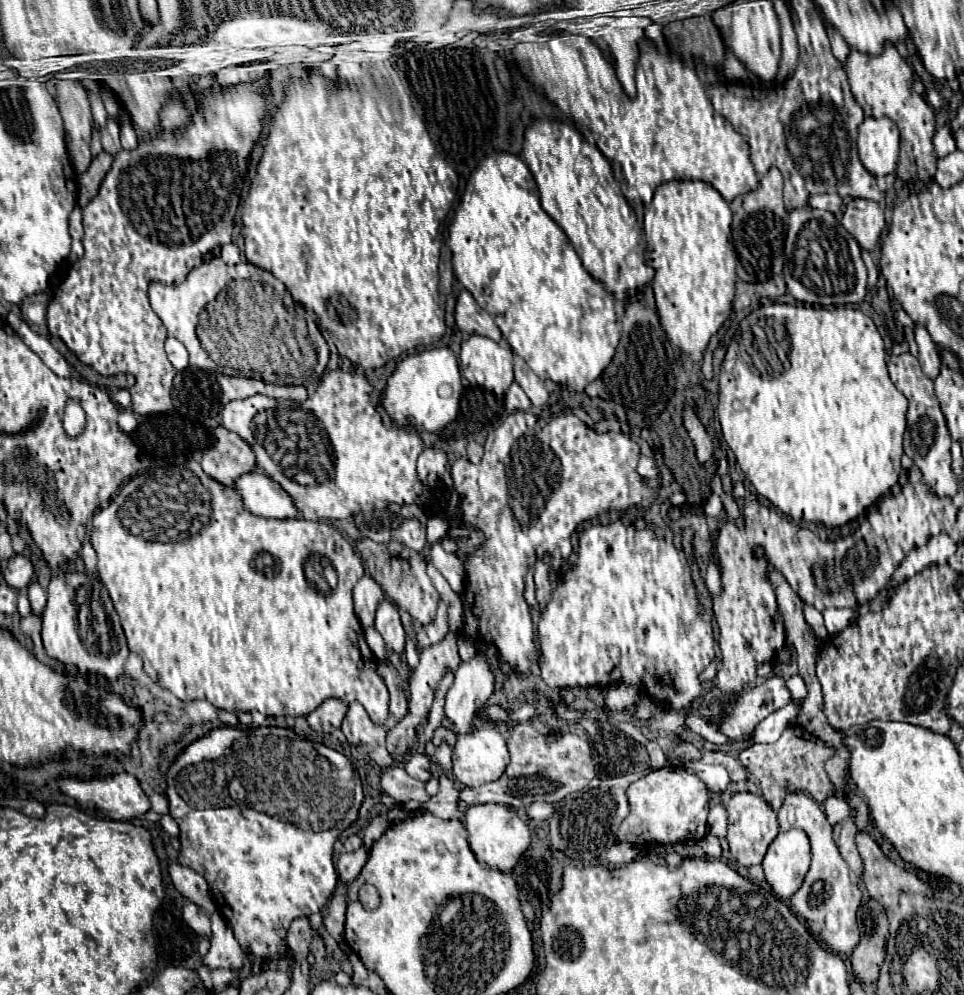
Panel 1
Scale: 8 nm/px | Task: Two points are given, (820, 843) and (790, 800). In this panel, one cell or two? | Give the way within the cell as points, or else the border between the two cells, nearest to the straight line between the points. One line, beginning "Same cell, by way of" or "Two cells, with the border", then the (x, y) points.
Same cell, by way of (813, 829), (804, 807)

